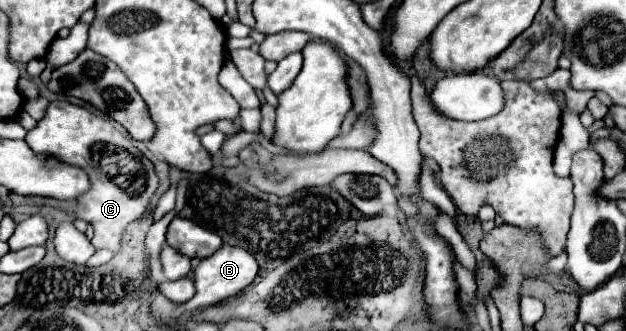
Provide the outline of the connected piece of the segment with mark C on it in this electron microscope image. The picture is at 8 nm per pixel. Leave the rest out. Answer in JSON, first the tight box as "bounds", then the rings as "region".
{"bounds":[26,100,158,250],"region":[[[52,100],[46,116],[28,130],[26,142],[34,152],[48,152],[54,158],[80,166],[88,172],[94,188],[78,198],[76,216],[94,226],[92,244],[96,248],[120,250],[124,228],[146,210],[158,188],[158,176],[152,162],[108,120],[68,100]]]}

